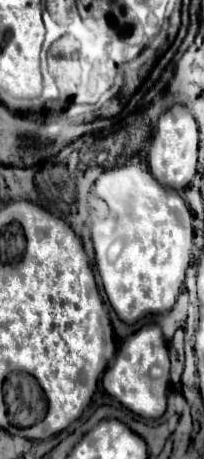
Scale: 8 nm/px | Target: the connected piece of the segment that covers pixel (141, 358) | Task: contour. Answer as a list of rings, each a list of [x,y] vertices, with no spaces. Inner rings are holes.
[[[148,324],[142,330],[128,336],[118,354],[124,356],[124,362],[112,362],[104,376],[102,386],[104,391],[120,400],[126,408],[130,408],[134,414],[140,414],[144,418],[160,418],[167,407],[167,391],[170,384],[170,358],[168,344],[162,336],[162,330],[158,324]],[[158,368],[156,374],[150,370]]]

